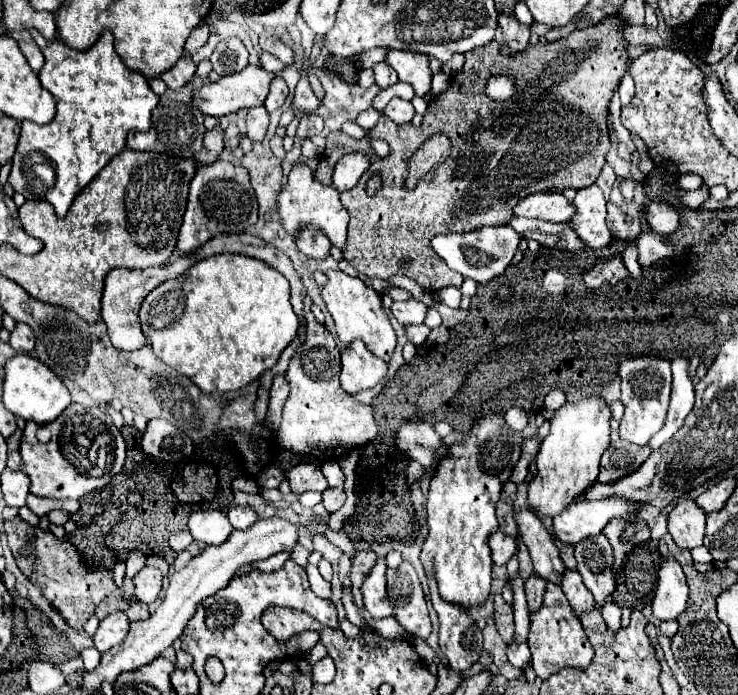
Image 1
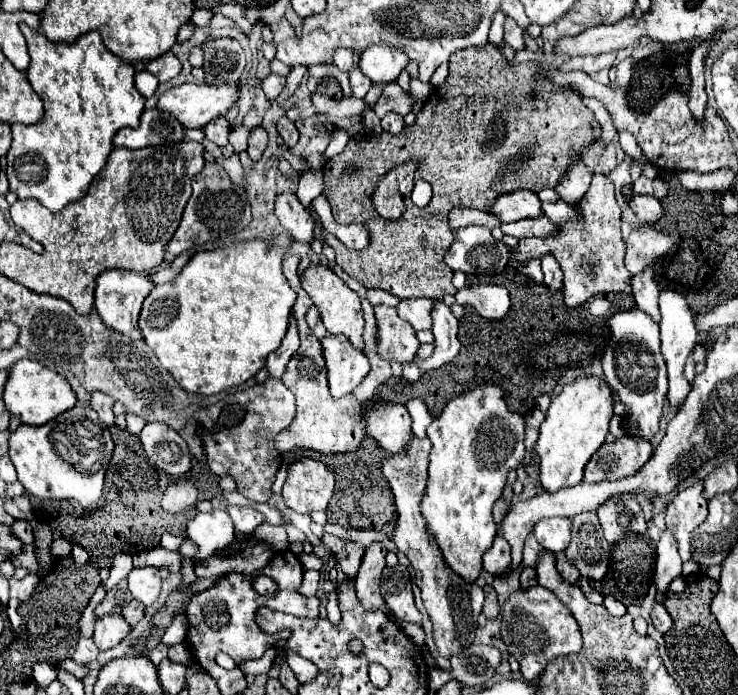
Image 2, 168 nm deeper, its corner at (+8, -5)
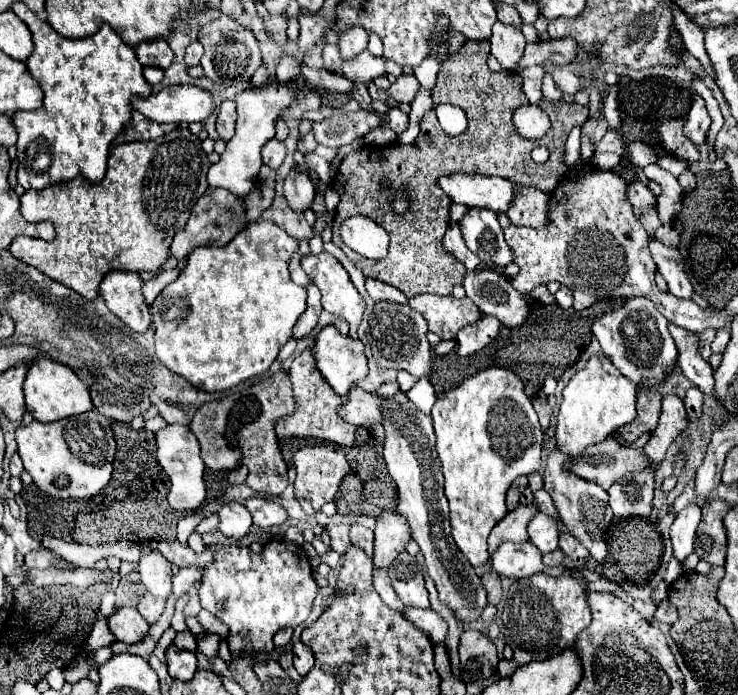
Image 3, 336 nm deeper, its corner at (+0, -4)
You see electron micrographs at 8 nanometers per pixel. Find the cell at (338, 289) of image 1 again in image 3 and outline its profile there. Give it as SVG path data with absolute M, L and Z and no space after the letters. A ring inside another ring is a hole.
M328 252L302 256L300 264L310 280L320 288L324 310L344 318L350 324L348 336L356 340L356 330L364 314L364 300L354 288L344 266Z

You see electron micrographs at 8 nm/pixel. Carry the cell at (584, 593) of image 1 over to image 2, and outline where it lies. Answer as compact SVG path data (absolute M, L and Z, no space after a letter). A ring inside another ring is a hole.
M564 551L556 553L556 567L558 567L558 571L560 571L560 575L562 575L564 581L568 581L570 585L576 585L576 587L580 585L580 573L578 573L576 567L566 559Z

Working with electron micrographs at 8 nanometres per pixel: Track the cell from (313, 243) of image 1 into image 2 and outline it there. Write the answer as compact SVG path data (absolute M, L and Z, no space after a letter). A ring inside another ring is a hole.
M280 193L276 199L276 217L298 243L312 243L314 221L294 193Z

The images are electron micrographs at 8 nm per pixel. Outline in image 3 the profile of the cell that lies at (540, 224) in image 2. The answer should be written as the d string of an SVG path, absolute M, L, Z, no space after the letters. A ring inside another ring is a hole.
M516 184L516 200L512 200L512 208L508 208L506 214L516 226L542 228L548 222L548 200L550 194Z

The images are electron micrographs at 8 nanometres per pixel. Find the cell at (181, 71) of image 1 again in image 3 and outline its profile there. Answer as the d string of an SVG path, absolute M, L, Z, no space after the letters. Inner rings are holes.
M148 40L148 44L138 44L134 52L142 66L158 66L158 68L168 68L174 56L166 40Z

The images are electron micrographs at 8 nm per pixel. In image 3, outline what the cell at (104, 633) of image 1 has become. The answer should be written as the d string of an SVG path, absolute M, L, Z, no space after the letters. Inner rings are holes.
M120 608L108 622L112 634L120 642L140 642L148 634L148 622L136 608Z

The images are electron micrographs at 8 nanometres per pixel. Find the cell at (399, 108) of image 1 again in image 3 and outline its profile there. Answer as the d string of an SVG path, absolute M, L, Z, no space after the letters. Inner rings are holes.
M392 108L392 110L386 114L386 124L388 124L396 134L402 134L402 132L408 128L408 114L404 114L400 108Z

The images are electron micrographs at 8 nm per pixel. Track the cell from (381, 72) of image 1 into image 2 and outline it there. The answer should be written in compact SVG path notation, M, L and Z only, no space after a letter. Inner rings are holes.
M384 87L374 111L378 117L384 117L388 111L396 111L400 115L406 115L412 111L412 99L400 87Z

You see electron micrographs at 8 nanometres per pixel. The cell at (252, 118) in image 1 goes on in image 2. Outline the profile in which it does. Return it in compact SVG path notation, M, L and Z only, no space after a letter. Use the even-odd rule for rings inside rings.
M254 127L250 131L250 139L248 139L248 155L252 161L258 161L266 149L266 143L268 143L268 135L262 127Z

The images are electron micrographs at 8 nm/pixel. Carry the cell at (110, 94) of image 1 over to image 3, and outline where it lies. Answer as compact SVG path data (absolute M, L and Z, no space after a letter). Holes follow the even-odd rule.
M16 2L10 10L32 32L34 52L28 56L26 68L44 92L42 108L16 112L12 118L18 132L18 184L26 190L40 190L76 176L100 182L106 174L110 142L130 120L130 100L152 94L152 86L142 76L142 64L108 24L88 38L70 40L52 30L26 4Z

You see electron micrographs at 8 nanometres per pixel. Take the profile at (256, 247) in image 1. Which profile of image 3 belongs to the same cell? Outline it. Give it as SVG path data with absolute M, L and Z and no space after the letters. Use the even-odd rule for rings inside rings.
M174 268L174 270L162 270L162 272L158 272L152 280L144 282L144 286L142 286L144 302L146 302L148 306L152 306L152 302L156 300L156 296L158 296L170 282L174 282L174 280L178 278L178 274L180 274L178 268Z

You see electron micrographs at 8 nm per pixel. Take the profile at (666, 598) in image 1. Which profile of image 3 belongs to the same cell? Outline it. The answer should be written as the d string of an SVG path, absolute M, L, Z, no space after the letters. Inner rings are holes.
M692 502L676 516L676 520L670 528L670 540L674 546L674 556L680 562L684 562L684 558L692 552L694 534L696 534L696 528L700 524L700 516L702 516L702 508Z

